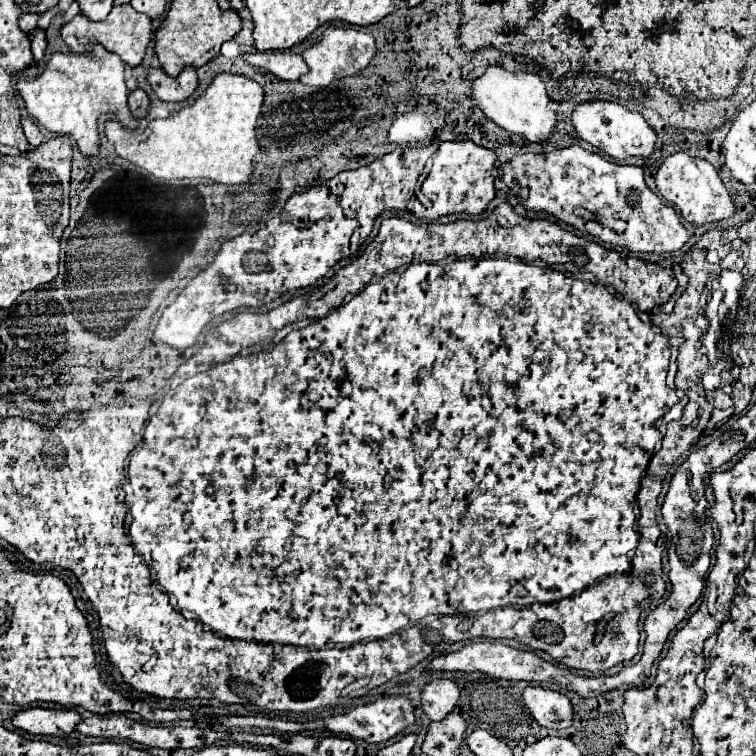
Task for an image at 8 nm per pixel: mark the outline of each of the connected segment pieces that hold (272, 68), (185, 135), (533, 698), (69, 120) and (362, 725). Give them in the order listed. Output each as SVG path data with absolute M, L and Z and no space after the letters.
M255 52L255 54L245 54L243 56L249 64L261 66L269 70L275 78L295 82L305 74L309 68L305 60L299 54L289 54L289 52Z
M219 74L205 94L195 100L191 106L175 112L171 118L153 120L143 132L125 130L119 122L107 122L105 134L115 144L115 150L121 158L145 168L157 178L163 180L181 180L181 178L209 178L221 184L245 184L253 176L253 158L259 152L257 142L257 118L263 106L263 88L245 76L237 74Z
M529 686L523 692L523 700L535 722L543 728L563 730L573 724L573 706L569 698L561 692L541 686Z
M93 46L95 56L79 54L53 54L45 72L33 80L21 80L17 90L25 102L25 108L39 126L53 134L71 136L83 156L99 154L99 116L113 114L127 128L137 128L137 118L133 118L127 96L129 90L123 78L123 62L117 54L109 54L103 46Z
M389 696L389 698L379 698L371 704L359 706L347 714L335 716L335 718L327 718L325 720L325 728L333 734L343 734L349 738L359 738L365 740L369 744L383 744L387 740L391 740L393 736L397 736L399 732L403 732L407 726L411 726L415 722L415 708L413 704L405 698L405 696Z

